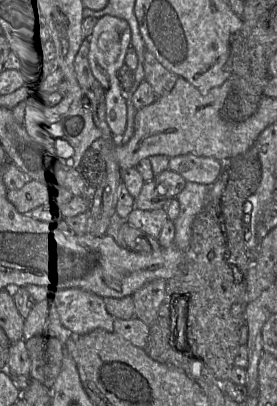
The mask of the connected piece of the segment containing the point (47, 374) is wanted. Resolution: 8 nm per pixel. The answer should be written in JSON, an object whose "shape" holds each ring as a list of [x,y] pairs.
{"shape":[[[36,335],[25,341],[30,360],[29,377],[51,390],[66,355],[66,338]]]}

